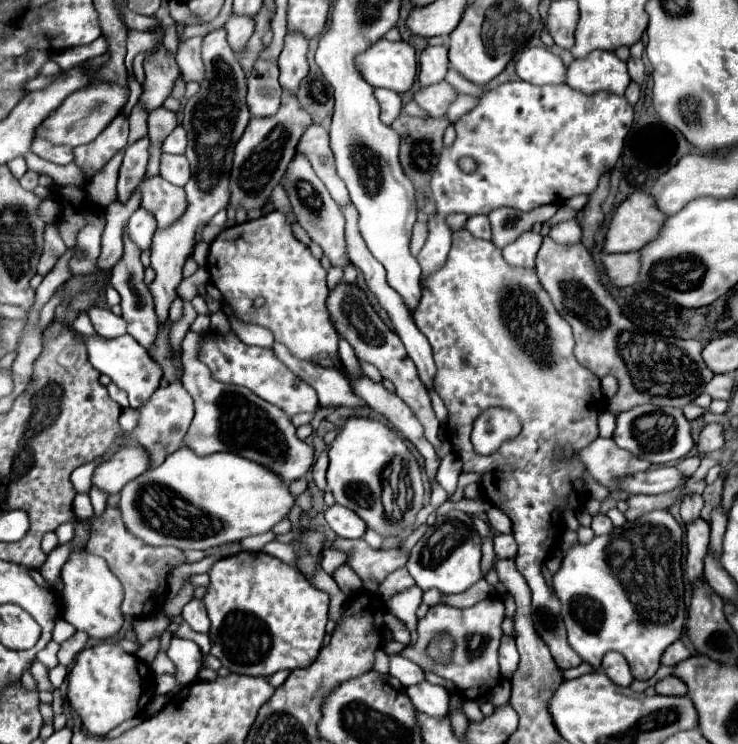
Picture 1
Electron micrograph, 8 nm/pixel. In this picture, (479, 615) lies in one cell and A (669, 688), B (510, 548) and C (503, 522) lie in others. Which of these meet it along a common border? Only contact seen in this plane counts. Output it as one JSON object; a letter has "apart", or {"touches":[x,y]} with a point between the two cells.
{"A":"apart","B":"apart","C":"apart"}

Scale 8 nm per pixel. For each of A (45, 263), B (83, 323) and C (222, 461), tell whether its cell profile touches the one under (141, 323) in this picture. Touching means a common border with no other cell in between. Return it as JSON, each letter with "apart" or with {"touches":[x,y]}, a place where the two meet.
{"A":"apart","B":"apart","C":"apart"}

